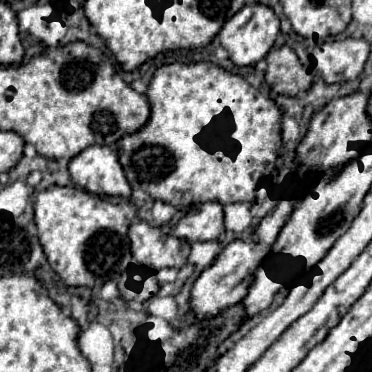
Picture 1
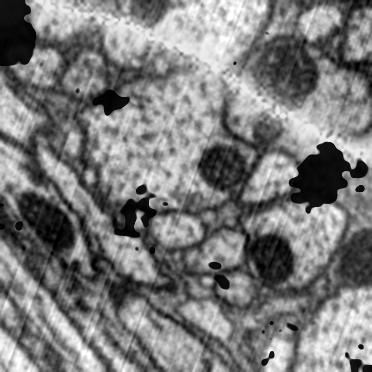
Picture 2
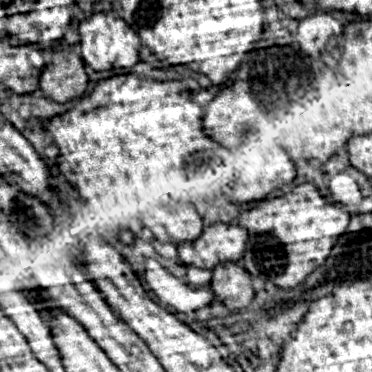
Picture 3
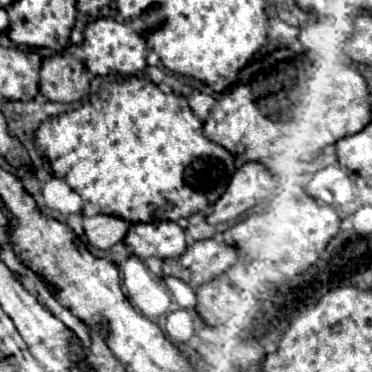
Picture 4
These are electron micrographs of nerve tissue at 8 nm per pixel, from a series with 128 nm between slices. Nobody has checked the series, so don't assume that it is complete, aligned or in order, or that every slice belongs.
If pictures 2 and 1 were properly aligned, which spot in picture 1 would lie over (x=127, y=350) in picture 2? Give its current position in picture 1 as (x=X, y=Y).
(x=251, y=347)

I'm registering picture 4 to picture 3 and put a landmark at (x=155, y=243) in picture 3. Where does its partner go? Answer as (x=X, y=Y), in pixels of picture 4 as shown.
(x=143, y=255)

